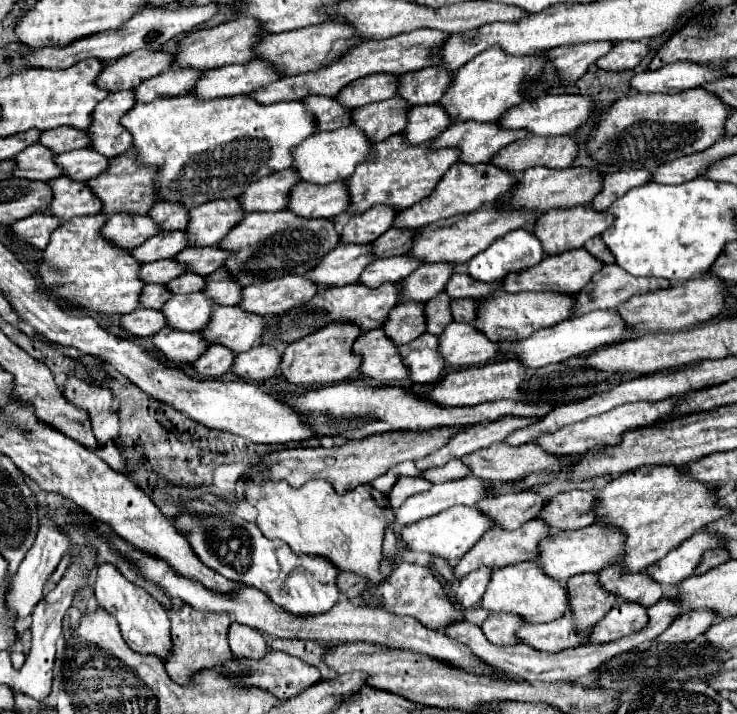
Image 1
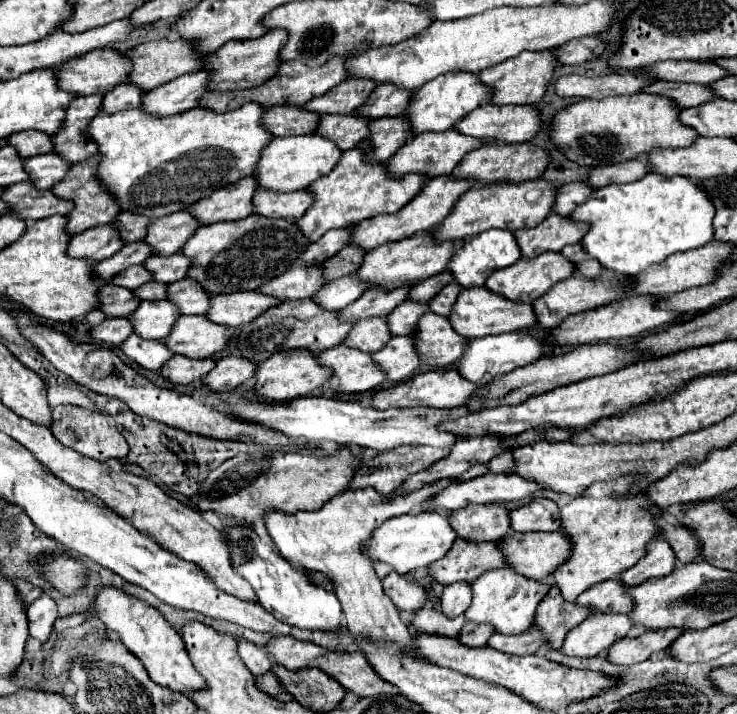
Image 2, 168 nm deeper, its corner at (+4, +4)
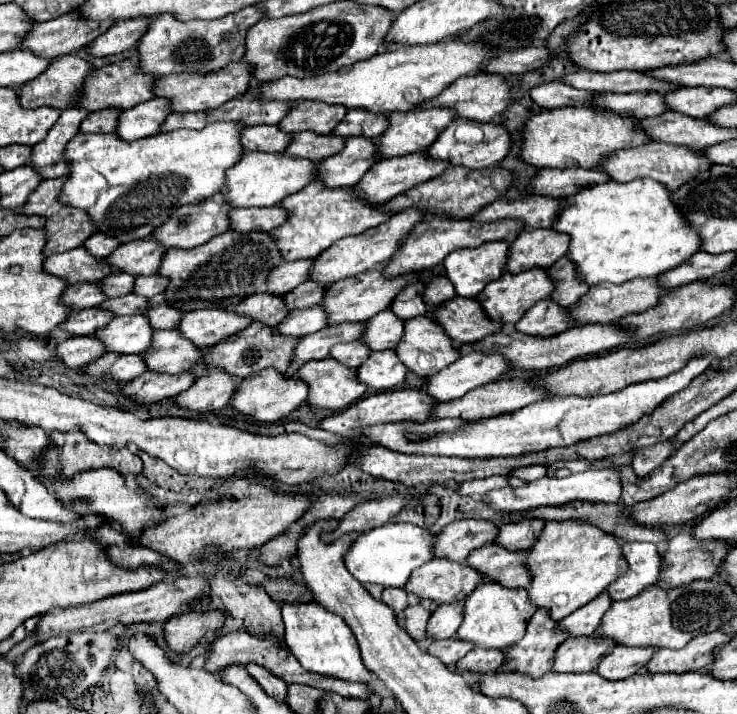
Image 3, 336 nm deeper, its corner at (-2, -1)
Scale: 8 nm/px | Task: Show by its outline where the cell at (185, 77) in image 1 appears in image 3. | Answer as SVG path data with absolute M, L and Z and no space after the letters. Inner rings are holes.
M99 110L99 112L91 112L79 126L81 134L109 134L115 132L117 128L117 116L121 112L119 110Z

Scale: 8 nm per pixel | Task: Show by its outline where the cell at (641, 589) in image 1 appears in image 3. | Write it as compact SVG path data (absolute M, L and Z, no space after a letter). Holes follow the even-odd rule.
M603 592L601 596L597 596L583 608L579 608L579 610L571 612L567 618L559 620L557 630L567 632L569 636L591 636L599 628L601 618L609 610L609 606L611 606L609 594Z

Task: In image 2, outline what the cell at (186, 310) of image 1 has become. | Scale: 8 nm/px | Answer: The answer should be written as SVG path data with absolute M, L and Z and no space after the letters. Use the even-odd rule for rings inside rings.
M141 301L135 313L129 315L133 329L143 339L167 339L175 321L179 319L179 309L171 301Z

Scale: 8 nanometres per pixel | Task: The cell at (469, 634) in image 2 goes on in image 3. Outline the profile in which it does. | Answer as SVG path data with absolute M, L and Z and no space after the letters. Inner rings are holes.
M449 638L449 640L439 640L439 642L425 642L423 650L427 654L437 656L445 666L453 666L459 658L463 658L469 650L473 648L473 644L469 646L469 642L461 642L459 638Z

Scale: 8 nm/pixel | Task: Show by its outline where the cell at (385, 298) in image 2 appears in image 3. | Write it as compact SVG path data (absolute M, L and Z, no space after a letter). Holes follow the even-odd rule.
M339 324L339 326L329 326L323 328L315 334L303 336L295 350L293 350L293 358L291 358L291 366L289 370L283 374L285 378L291 378L303 364L311 362L311 360L323 360L327 358L329 350L339 344L339 342L353 342L361 336L363 324Z

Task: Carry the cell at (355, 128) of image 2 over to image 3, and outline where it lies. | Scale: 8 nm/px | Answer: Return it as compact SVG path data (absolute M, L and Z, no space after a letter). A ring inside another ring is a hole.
M299 132L289 142L289 150L285 154L293 154L293 158L309 158L311 162L319 162L345 146L345 138L339 136L319 136L313 132Z

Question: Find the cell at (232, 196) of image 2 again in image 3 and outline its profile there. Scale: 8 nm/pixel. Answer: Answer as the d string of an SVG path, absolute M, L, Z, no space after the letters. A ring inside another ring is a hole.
M213 194L213 198L205 198L199 204L189 204L189 206L181 206L177 210L173 210L173 214L169 214L169 218L157 230L153 230L151 236L165 248L189 250L189 248L209 242L213 236L227 232L229 230L229 220L227 220L229 210L231 208L225 202L225 198L221 194Z

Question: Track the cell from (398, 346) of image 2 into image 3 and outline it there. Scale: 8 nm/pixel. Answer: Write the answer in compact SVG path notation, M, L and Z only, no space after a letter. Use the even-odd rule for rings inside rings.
M393 350L371 352L369 358L357 368L357 378L369 388L377 392L393 390L397 384L405 380L407 368L401 364Z

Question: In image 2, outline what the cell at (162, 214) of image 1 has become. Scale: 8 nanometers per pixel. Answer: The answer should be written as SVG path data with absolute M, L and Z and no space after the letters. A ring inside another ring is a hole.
M119 213L117 221L115 221L125 243L143 239L143 233L147 233L149 223L151 221L147 221L147 217L135 217L135 213Z

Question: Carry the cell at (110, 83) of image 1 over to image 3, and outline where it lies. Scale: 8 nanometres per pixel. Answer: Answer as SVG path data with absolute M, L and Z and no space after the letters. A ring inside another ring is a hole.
M67 54L55 58L47 70L17 88L19 104L23 108L51 106L57 110L69 108L77 94L81 94L83 82L91 72L91 64L79 56Z

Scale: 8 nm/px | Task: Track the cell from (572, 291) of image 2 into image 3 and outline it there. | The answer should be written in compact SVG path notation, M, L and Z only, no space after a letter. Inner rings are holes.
M541 300L537 302L527 314L515 324L517 332L525 332L529 336L539 336L539 338L549 338L565 332L571 328L571 318L565 312L565 308L557 306L553 300Z

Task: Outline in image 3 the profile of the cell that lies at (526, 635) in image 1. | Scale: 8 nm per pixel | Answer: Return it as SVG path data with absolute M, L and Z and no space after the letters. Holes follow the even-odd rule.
M473 648L455 664L455 672L459 672L459 674L463 674L463 672L479 672L479 674L493 672L493 670L497 670L497 666L501 666L501 662L503 662L501 650Z

